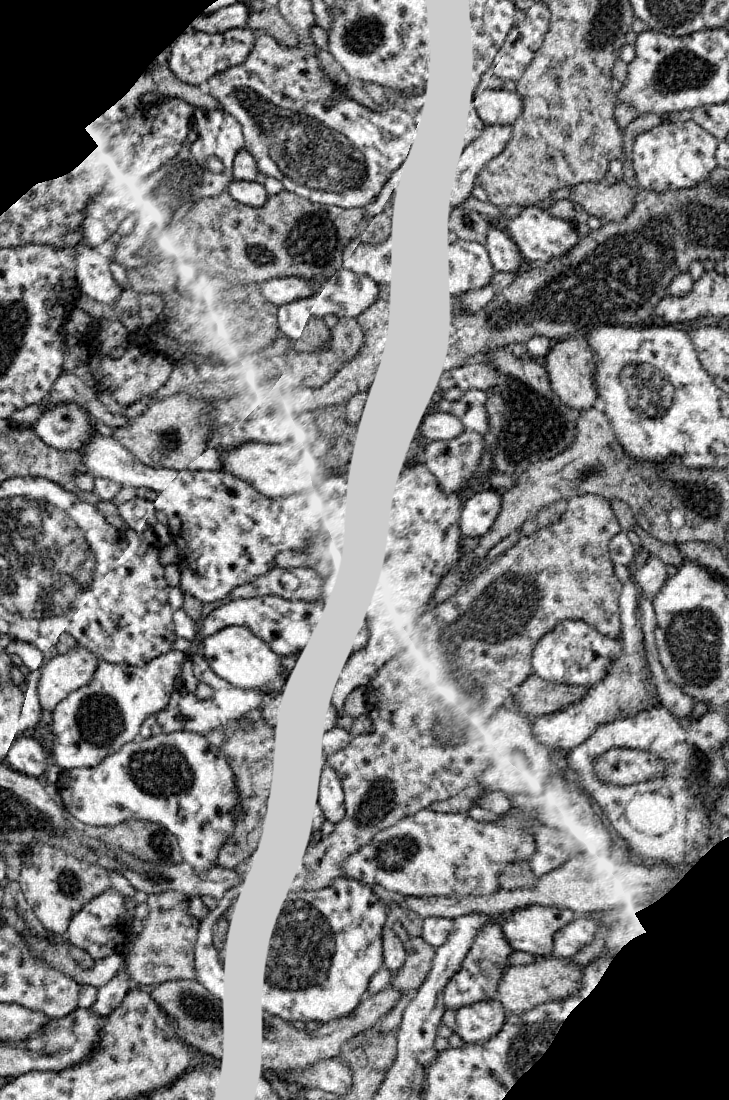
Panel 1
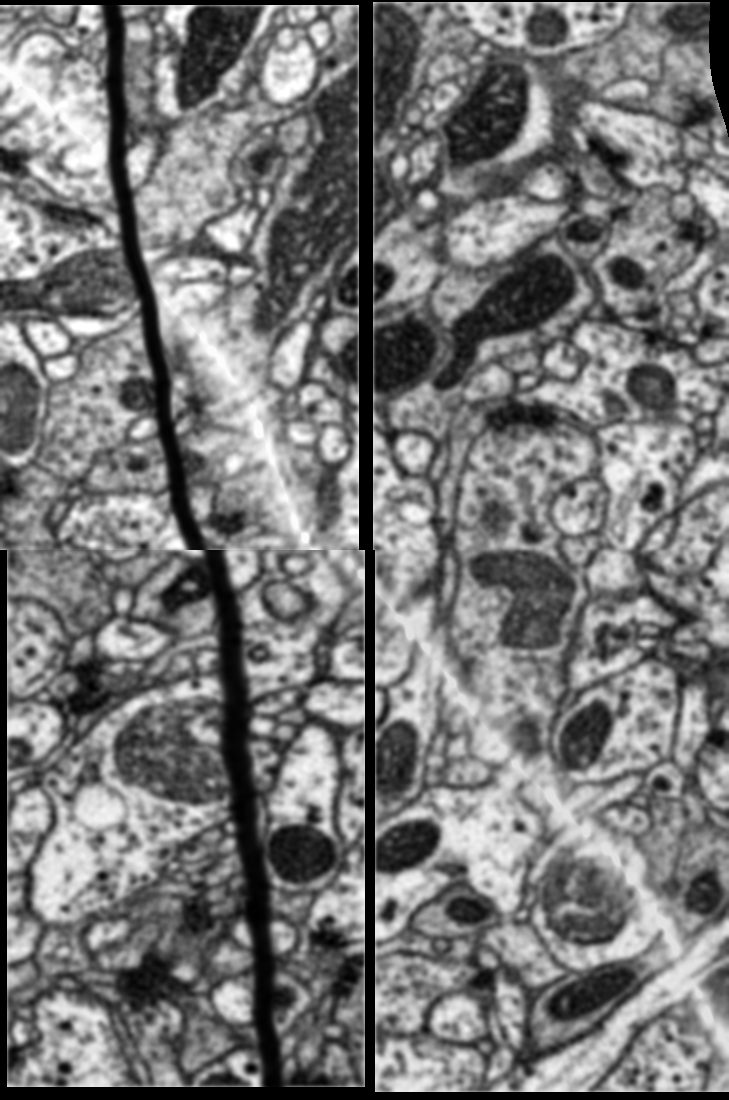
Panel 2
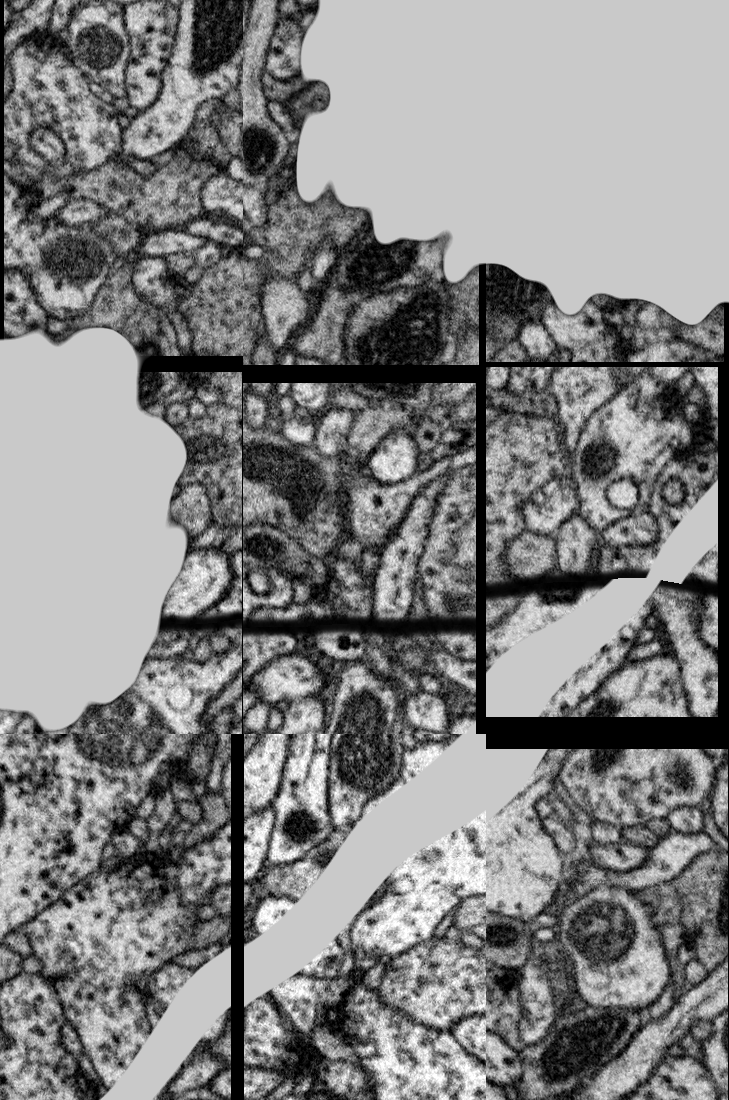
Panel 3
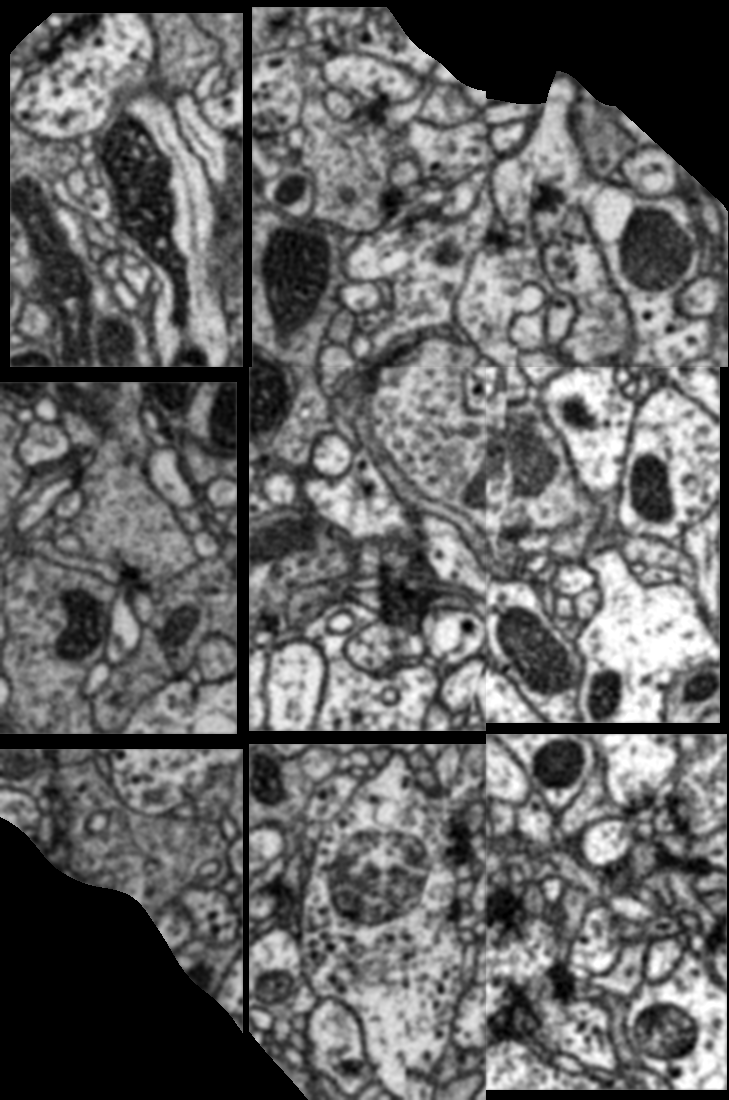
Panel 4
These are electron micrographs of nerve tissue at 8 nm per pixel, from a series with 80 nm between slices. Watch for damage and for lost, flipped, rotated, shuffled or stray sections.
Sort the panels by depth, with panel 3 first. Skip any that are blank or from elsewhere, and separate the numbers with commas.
3, 4, 2, 1

